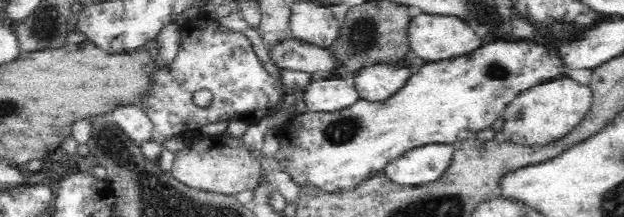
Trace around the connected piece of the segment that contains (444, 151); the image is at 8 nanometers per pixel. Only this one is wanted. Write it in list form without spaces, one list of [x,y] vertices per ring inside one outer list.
[[[444,143],[413,147],[395,156],[382,173],[396,186],[421,186],[435,182],[449,167],[454,148]]]

